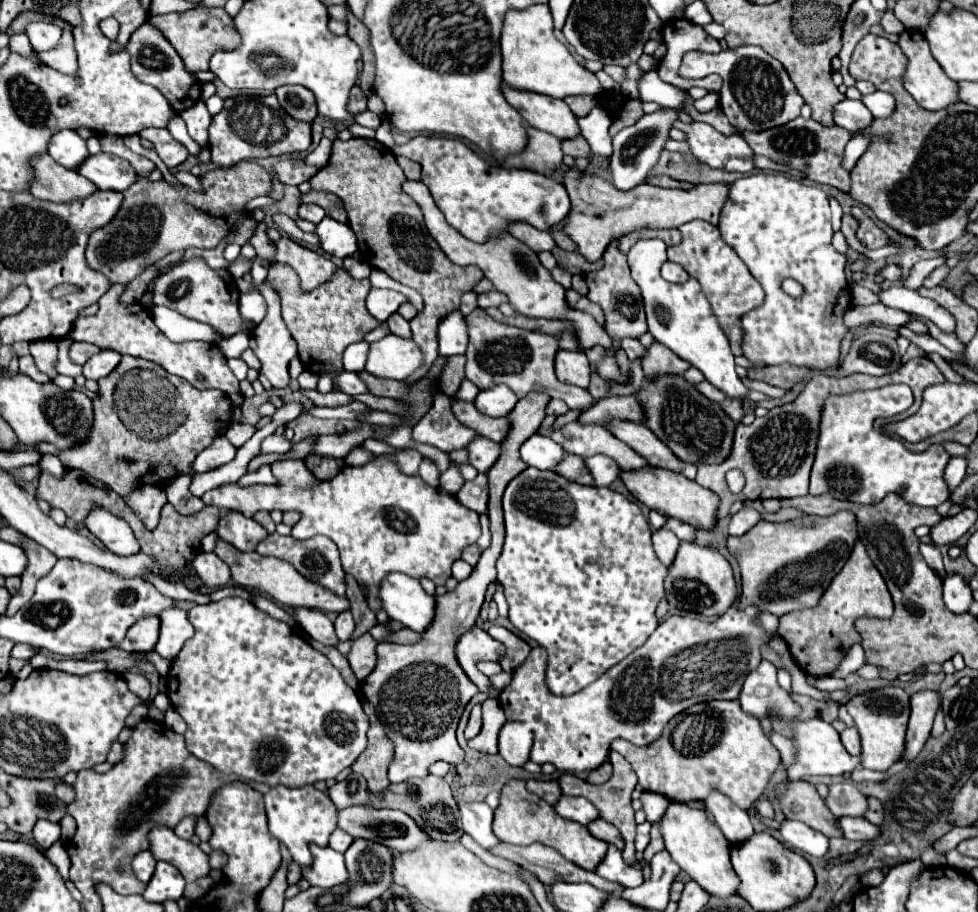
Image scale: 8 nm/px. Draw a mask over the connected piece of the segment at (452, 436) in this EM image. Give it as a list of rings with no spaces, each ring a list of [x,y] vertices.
[[[439,393],[431,411],[413,427],[413,441],[429,443],[445,453],[453,449],[463,449],[471,443],[475,433],[461,425],[451,413],[451,399],[449,395]]]

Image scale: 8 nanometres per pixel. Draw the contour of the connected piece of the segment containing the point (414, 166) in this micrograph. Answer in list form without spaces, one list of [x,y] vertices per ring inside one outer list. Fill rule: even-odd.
[[[397,157],[397,163],[399,163],[399,167],[405,171],[407,179],[419,181],[419,177],[421,177],[421,165],[419,165],[419,163],[409,161],[409,159],[405,159],[405,157]]]

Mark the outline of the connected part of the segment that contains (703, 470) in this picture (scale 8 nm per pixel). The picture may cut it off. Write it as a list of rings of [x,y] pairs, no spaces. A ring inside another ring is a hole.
[[[927,357],[911,359],[911,361],[903,363],[903,367],[897,369],[895,373],[889,373],[889,375],[883,375],[883,377],[851,375],[851,377],[845,377],[845,379],[837,379],[837,377],[829,377],[829,375],[821,373],[821,375],[815,375],[815,379],[811,379],[805,385],[805,389],[797,395],[797,399],[793,403],[771,409],[767,417],[757,417],[751,425],[737,425],[731,457],[721,465],[698,465],[697,467],[697,479],[695,481],[701,487],[707,487],[713,493],[717,493],[719,499],[721,499],[721,503],[717,507],[717,519],[727,517],[729,507],[733,503],[733,493],[727,489],[727,483],[725,483],[725,473],[729,469],[739,469],[747,479],[745,489],[739,495],[735,495],[735,499],[739,499],[739,501],[759,499],[759,497],[761,499],[769,499],[769,497],[787,499],[787,497],[805,495],[807,487],[809,487],[809,471],[811,471],[811,465],[813,465],[817,437],[819,437],[821,403],[829,395],[843,395],[843,393],[851,393],[851,391],[859,391],[859,389],[879,389],[879,387],[891,385],[891,383],[909,385],[913,389],[913,405],[892,418],[876,419],[875,429],[882,429],[882,426],[888,423],[902,421],[912,416],[913,413],[917,413],[917,409],[922,403],[923,391],[931,385],[945,383],[945,377],[937,369],[937,365]]]

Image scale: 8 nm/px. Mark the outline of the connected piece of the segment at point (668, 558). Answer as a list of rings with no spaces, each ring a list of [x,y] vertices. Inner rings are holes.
[[[657,529],[653,533],[653,549],[655,549],[655,555],[667,567],[673,563],[679,545],[680,540],[669,529]]]

